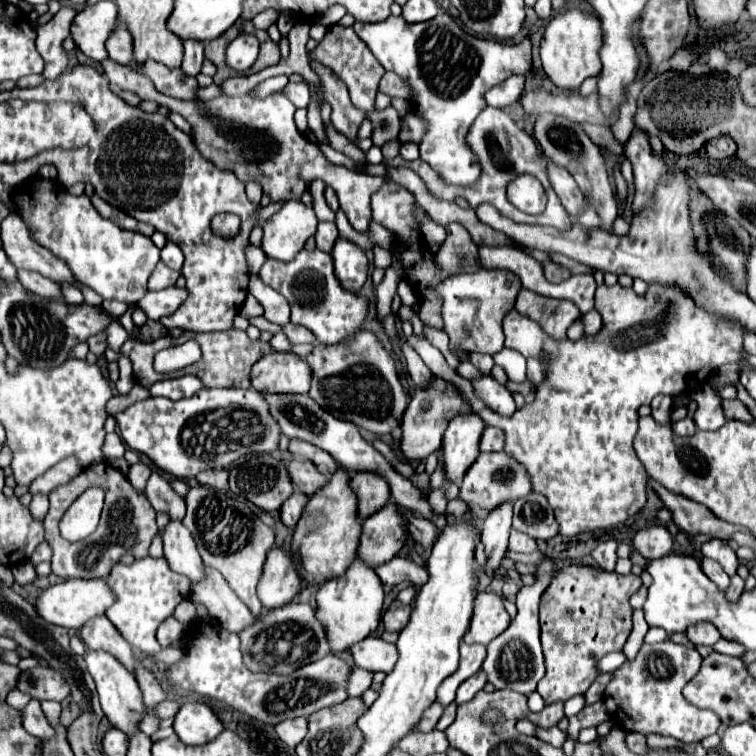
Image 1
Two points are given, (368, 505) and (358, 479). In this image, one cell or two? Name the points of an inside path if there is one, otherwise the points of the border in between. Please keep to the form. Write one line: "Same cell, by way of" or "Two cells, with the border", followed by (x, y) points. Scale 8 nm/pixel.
Same cell, by way of (365, 492)

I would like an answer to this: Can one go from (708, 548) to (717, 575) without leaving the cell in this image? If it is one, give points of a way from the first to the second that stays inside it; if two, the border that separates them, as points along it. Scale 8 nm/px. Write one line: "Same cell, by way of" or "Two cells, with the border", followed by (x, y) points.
Two cells, with the border (700, 557), (707, 557), (708, 559), (713, 559), (714, 561), (717, 561), (722, 566), (722, 569), (724, 569), (724, 571), (731, 578)

